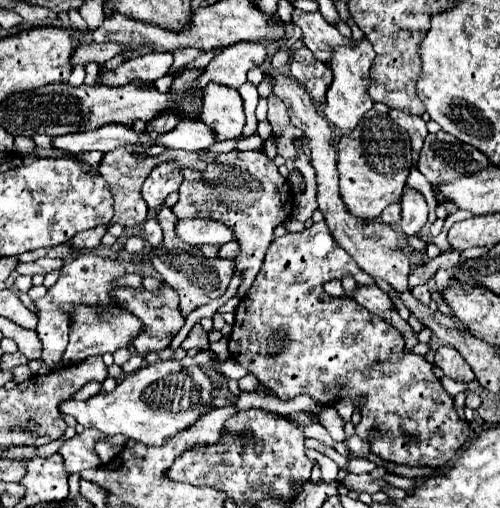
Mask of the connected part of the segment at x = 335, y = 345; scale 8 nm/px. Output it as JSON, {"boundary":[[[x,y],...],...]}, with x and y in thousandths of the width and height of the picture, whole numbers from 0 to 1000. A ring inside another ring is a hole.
{"boundary":[[[646,433],[606,457],[570,461],[546,472],[530,500],[522,535],[470,610],[470,638],[458,661],[462,705],[494,732],[510,736],[514,748],[530,764],[546,768],[562,787],[618,776],[634,795],[658,799],[682,783],[702,783],[706,799],[722,811],[714,858],[734,866],[742,843],[758,843],[758,858],[750,858],[750,870],[742,870],[742,890],[766,906],[810,917],[894,917],[914,886],[938,866],[938,835],[914,819],[906,783],[866,736],[866,717],[858,717],[846,701],[806,701],[806,661],[782,646],[782,638],[758,630],[758,622],[742,622],[734,606],[718,602],[702,587],[662,587],[650,579],[646,559],[690,539],[706,539],[714,559],[750,559],[750,551],[730,539],[710,512],[702,512],[702,504],[678,488],[678,480],[670,480]],[[806,850],[822,850],[838,858],[838,866],[806,866]],[[866,858],[878,858],[878,870],[862,870]]]}

